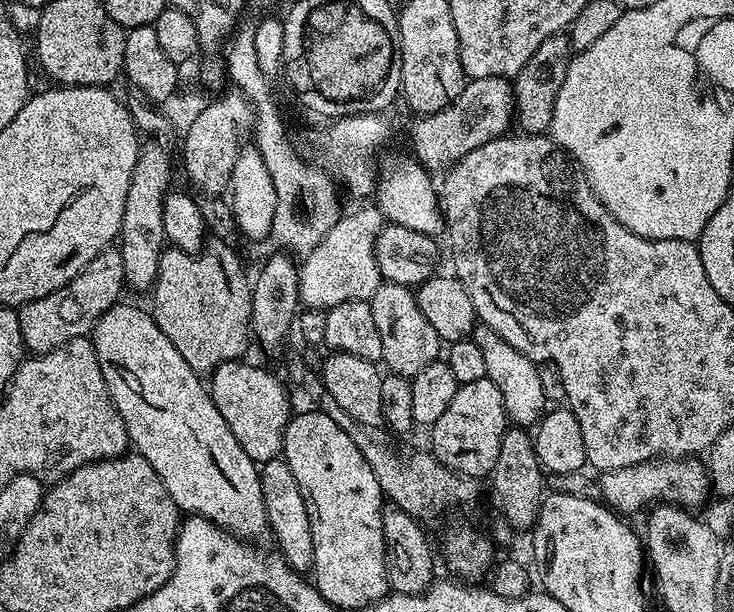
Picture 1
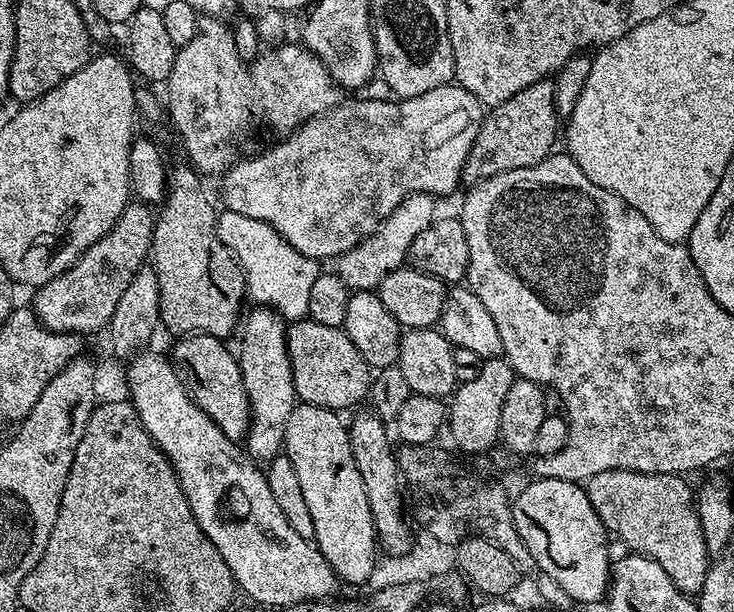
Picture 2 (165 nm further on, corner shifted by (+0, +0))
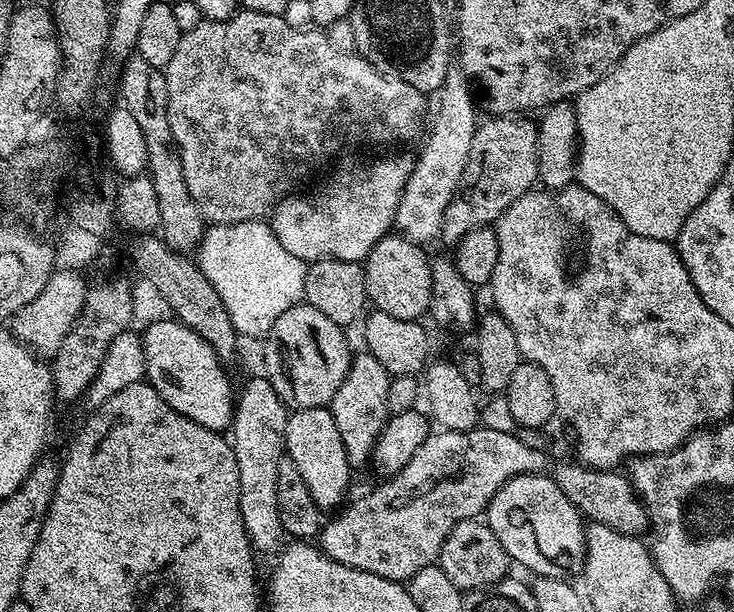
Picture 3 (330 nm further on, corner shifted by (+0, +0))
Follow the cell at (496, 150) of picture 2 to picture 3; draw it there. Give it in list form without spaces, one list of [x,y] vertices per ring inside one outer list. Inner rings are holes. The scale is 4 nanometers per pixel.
[[[520,114],[493,115],[485,124],[484,121],[477,123],[476,133],[470,142],[470,154],[466,158],[466,170],[442,218],[439,235],[441,241],[445,240],[449,246],[459,244],[463,236],[470,234],[470,230],[489,227],[514,201],[522,198],[522,194],[533,191],[538,180],[538,130],[533,121],[524,119],[528,118]]]

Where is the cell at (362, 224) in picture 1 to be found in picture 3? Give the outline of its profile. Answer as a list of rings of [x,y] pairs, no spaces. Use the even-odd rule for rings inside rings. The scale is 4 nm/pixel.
[[[459,70],[449,71],[444,87],[438,93],[440,109],[436,112],[432,133],[429,134],[420,157],[415,157],[412,173],[400,195],[395,231],[421,246],[427,245],[427,240],[435,241],[439,237],[446,206],[450,206],[450,198],[456,193],[458,182],[466,170],[470,142],[474,138],[478,123],[471,95],[473,96],[473,93],[464,73]]]

